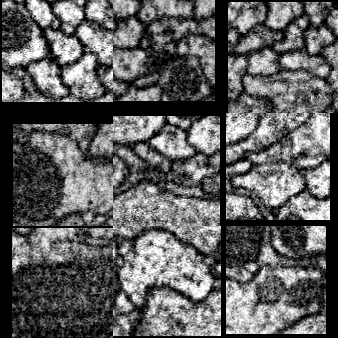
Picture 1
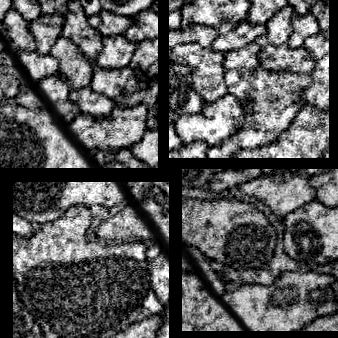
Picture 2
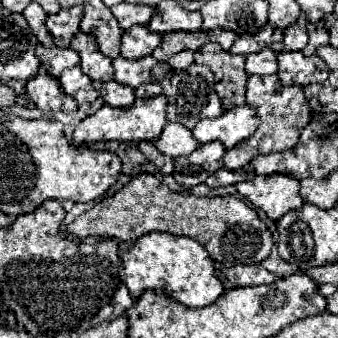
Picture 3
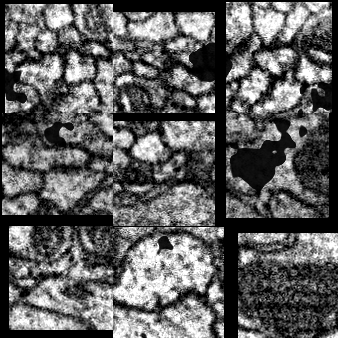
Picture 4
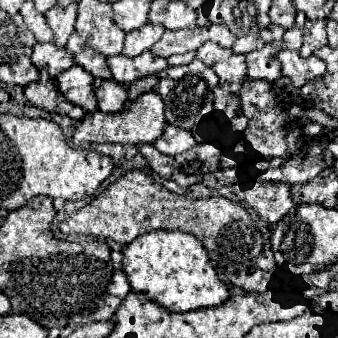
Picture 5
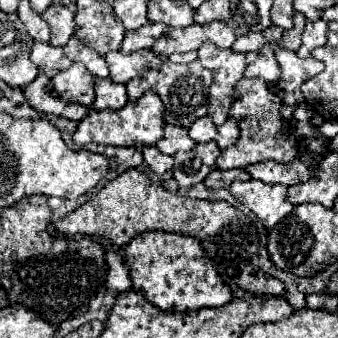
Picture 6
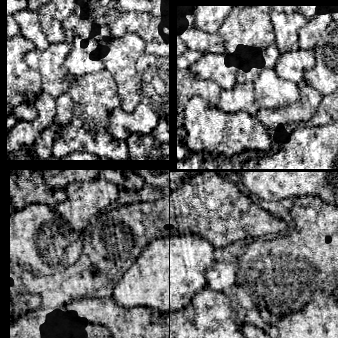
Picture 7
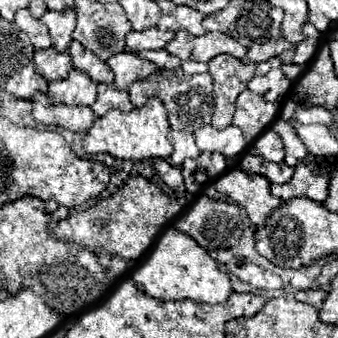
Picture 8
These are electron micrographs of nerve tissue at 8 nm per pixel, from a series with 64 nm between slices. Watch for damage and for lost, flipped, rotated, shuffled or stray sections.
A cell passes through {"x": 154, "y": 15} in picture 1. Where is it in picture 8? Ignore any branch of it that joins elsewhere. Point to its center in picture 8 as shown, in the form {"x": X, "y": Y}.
{"x": 176, "y": 18}

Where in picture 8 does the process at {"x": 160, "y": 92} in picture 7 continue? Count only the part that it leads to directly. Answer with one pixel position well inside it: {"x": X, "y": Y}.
{"x": 188, "y": 97}

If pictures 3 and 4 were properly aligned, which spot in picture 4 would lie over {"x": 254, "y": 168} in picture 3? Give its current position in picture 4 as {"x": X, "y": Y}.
{"x": 84, "y": 158}

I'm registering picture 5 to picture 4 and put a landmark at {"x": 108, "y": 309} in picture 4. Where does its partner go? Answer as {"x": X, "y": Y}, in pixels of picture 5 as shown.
{"x": 237, "y": 317}

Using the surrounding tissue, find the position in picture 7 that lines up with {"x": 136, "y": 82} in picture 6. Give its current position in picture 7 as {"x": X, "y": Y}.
{"x": 208, "y": 88}

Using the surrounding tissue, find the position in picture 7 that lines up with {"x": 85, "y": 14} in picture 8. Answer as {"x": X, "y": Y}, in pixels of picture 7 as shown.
{"x": 263, "y": 16}

